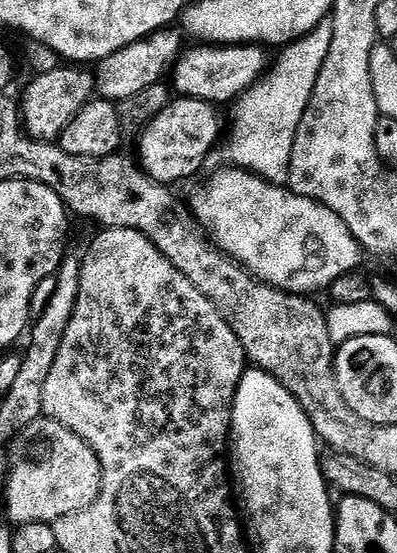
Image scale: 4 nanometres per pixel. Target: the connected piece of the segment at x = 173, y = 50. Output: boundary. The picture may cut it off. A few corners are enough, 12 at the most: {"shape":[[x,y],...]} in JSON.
{"shape":[[181,30],[153,31],[96,64],[115,105],[154,87],[183,54]]}

